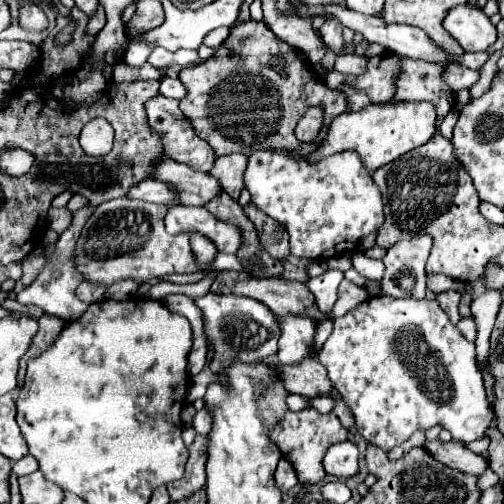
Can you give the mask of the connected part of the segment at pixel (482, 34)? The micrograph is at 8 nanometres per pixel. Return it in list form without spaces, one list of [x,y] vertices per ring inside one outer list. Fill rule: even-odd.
[[[469,4],[451,8],[443,26],[463,50],[487,50],[497,40],[497,28],[491,20],[483,10]]]

